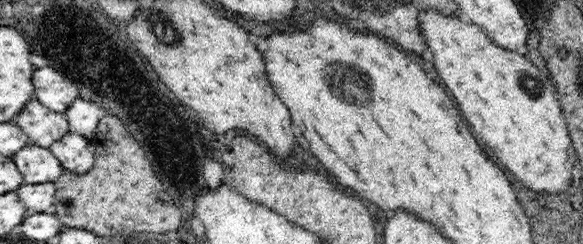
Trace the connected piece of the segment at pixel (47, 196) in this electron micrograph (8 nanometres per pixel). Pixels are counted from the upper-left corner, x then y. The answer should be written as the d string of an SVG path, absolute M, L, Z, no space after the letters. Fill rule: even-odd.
M45 182L44 184L23 183L22 186L18 187L17 193L28 213L55 214L56 189L53 182Z

